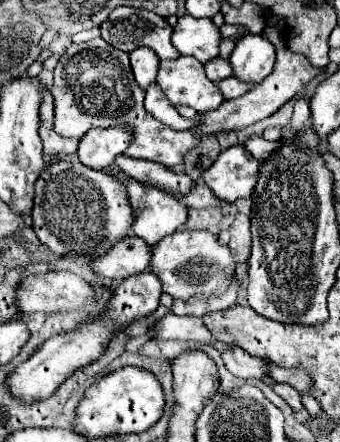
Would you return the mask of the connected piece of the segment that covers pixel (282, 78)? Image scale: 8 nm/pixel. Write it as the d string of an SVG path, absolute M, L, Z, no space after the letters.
M266 26L263 30L264 36L278 46L278 54L276 54L276 64L272 74L268 74L268 78L264 78L264 82L256 84L252 90L248 90L246 94L242 94L240 98L234 100L224 100L220 104L220 108L206 112L206 114L198 114L200 118L200 126L196 130L198 136L202 134L216 134L216 132L230 132L230 130L242 130L262 118L272 116L276 110L280 110L288 100L292 100L294 96L302 94L302 90L320 74L324 74L324 68L316 68L308 62L308 58L304 54L296 54L288 48L282 48L281 31L273 29L272 26Z

